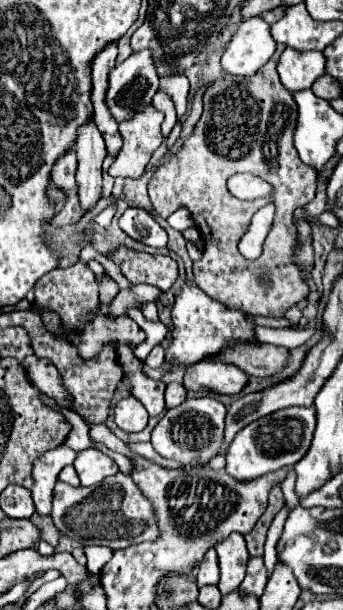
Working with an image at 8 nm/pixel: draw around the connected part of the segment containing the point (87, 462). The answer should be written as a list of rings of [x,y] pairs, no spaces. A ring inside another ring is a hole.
[[[86,448],[78,452],[74,460],[74,468],[80,476],[82,486],[92,486],[108,476],[114,476],[118,472],[118,464],[104,452],[96,448]]]

